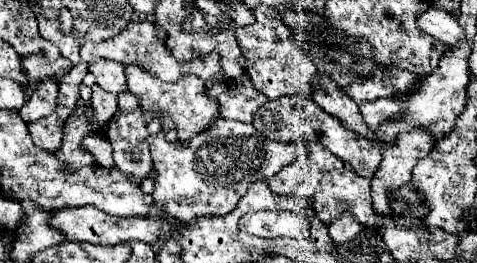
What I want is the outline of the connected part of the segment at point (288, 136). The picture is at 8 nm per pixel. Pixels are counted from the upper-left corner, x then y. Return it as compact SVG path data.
M281 96L277 100L265 102L253 114L253 126L265 138L277 140L277 142L309 142L309 140L319 140L335 156L339 156L341 160L347 160L353 166L353 170L359 176L367 178L367 180L371 180L377 174L379 164L383 162L383 156L379 154L377 148L373 148L373 150L359 148L353 130L343 128L343 124L339 120L335 120L335 116L329 116L323 108L317 108L317 104L313 104L313 100L305 98L305 96Z

